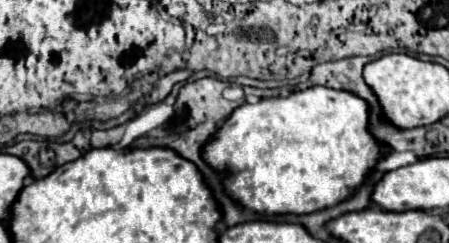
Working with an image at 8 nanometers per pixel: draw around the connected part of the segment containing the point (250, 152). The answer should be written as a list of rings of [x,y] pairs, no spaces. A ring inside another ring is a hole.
[[[308,87],[304,91],[292,91],[288,97],[270,97],[270,99],[260,99],[258,103],[252,103],[252,105],[244,103],[244,105],[236,107],[236,111],[232,111],[232,115],[218,127],[218,131],[212,135],[212,139],[208,139],[208,143],[204,143],[202,159],[214,171],[228,171],[228,177],[222,181],[224,187],[226,187],[226,193],[230,195],[230,199],[240,203],[244,209],[264,213],[264,215],[286,215],[286,213],[304,215],[304,213],[314,213],[314,211],[320,211],[320,209],[334,207],[336,203],[350,197],[352,191],[358,185],[362,185],[368,171],[372,171],[374,165],[378,163],[378,159],[386,153],[388,153],[388,147],[380,145],[368,133],[368,105],[366,105],[366,101],[362,101],[360,97],[356,97],[348,91],[332,91],[330,87]]]

